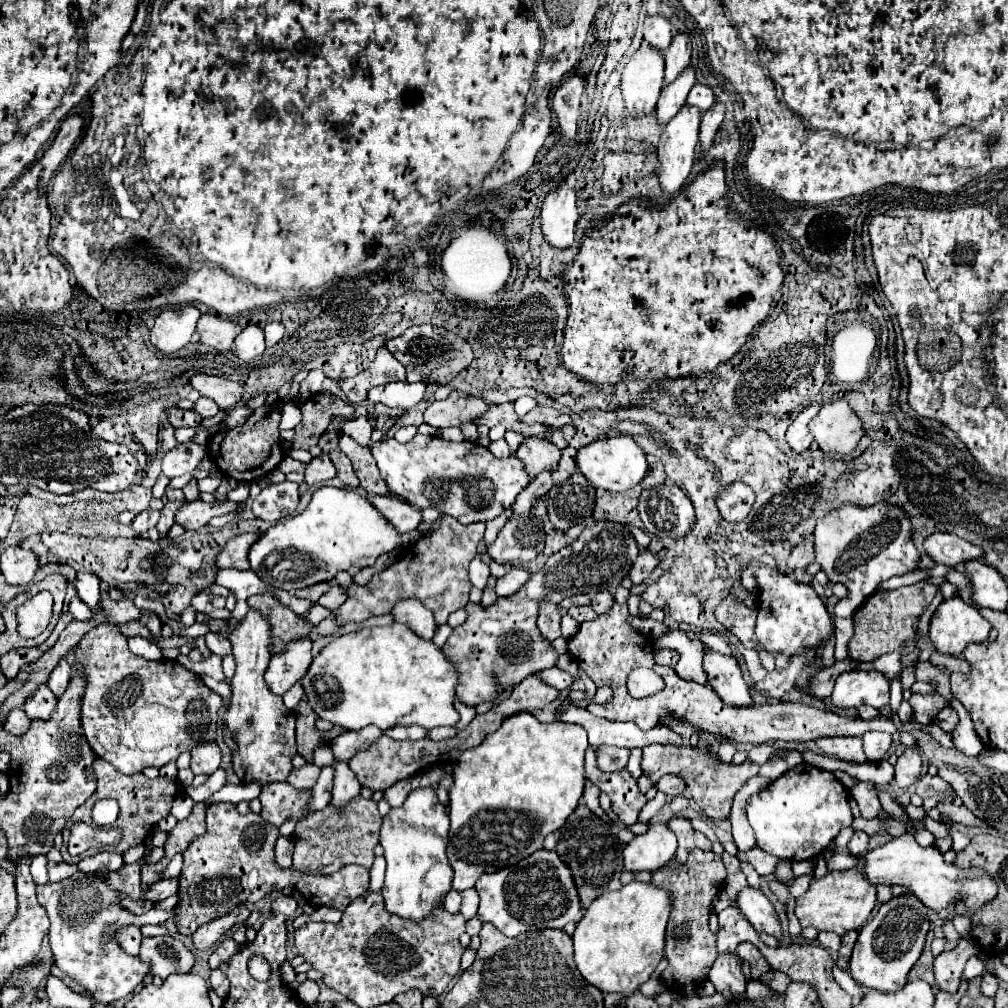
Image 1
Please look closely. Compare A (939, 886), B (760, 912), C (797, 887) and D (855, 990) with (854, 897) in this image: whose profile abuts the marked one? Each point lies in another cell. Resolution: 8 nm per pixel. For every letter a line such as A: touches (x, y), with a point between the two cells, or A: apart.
A: touches (865, 877)
B: apart
C: touches (806, 890)
D: apart

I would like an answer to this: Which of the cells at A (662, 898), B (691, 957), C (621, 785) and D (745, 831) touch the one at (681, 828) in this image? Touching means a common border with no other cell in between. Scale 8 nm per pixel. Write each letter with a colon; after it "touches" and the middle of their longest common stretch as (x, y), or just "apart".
A: apart
B: touches (686, 858)
C: apart
D: apart

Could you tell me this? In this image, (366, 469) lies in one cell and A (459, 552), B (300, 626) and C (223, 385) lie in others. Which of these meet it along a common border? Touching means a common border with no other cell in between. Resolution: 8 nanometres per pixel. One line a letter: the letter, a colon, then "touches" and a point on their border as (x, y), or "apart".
A: apart
B: apart
C: apart

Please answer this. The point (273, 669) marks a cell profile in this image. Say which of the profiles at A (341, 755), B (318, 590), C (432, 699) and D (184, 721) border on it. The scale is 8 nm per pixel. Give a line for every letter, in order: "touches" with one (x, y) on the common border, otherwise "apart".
A: apart
B: apart
C: touches (306, 670)
D: apart

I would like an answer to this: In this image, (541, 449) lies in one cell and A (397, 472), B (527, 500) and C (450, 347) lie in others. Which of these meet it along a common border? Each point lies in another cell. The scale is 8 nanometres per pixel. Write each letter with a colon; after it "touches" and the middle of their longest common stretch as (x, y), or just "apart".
A: touches (522, 465)
B: touches (541, 473)
C: apart

